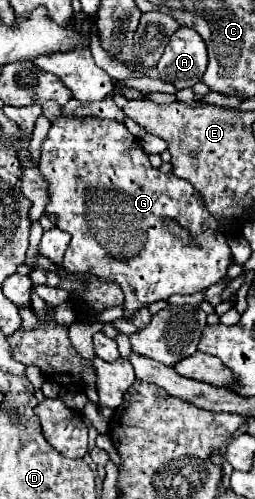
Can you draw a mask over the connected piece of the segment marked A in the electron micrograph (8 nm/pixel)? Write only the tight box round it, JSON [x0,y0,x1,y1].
[157,28,207,90]

